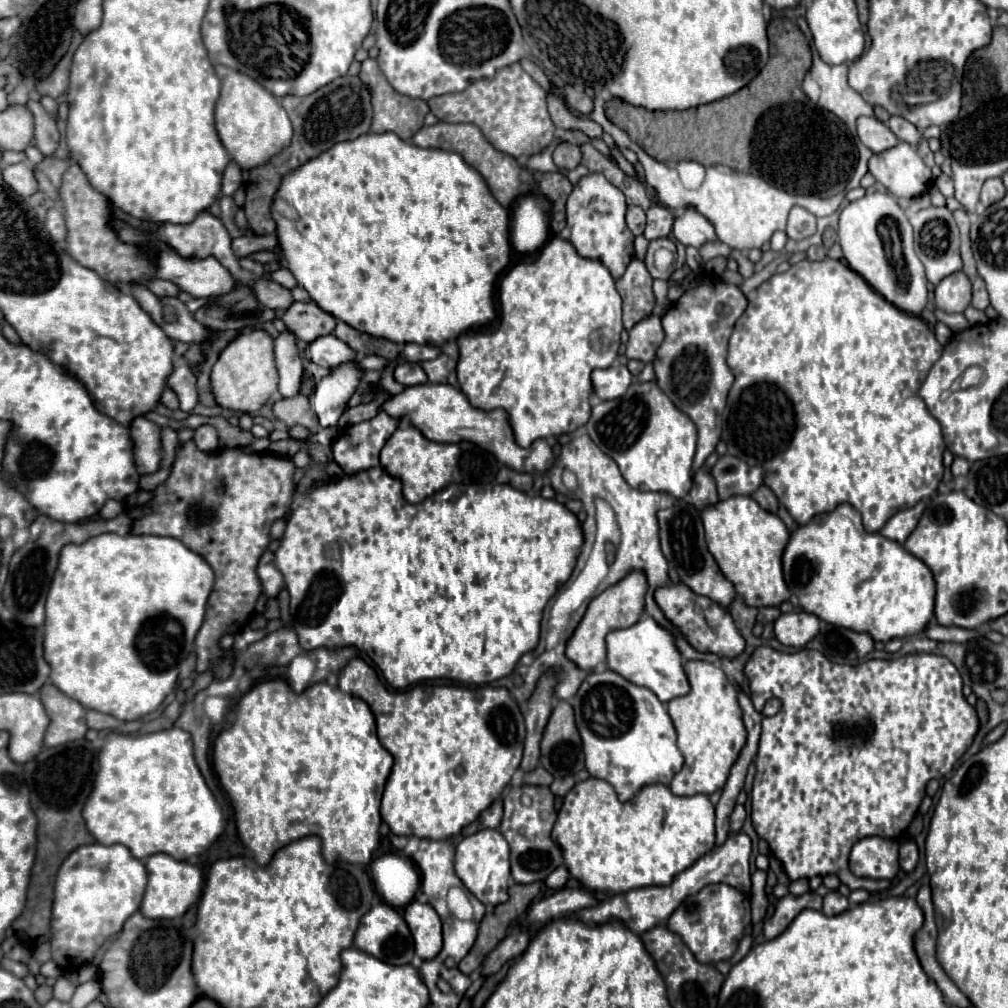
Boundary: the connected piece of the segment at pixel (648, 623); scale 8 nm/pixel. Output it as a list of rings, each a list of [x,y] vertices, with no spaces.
[[[642,616],[634,626],[626,630],[614,630],[606,636],[608,648],[608,668],[622,674],[626,680],[634,682],[636,686],[650,688],[660,702],[670,702],[678,696],[690,692],[688,678],[682,668],[682,656],[674,646],[674,638],[668,630],[658,626],[650,616]]]

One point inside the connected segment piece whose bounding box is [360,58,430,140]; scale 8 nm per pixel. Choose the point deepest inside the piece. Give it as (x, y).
(403, 115)

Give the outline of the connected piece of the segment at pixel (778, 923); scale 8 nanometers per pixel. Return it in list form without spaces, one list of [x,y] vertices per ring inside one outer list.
[[[806,892],[802,896],[786,894],[784,898],[780,898],[774,916],[770,920],[766,920],[766,924],[764,924],[766,940],[772,940],[778,934],[782,934],[782,930],[786,930],[786,926],[806,908],[822,910],[822,896],[818,896],[816,892]]]

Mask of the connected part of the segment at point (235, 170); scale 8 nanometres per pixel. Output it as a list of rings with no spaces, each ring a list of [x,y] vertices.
[[[230,162],[224,170],[224,178],[222,178],[222,194],[224,196],[232,196],[242,184],[242,170],[236,162]]]

